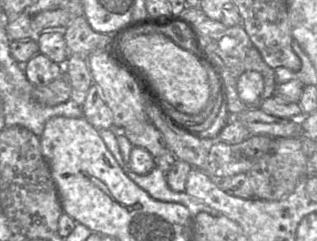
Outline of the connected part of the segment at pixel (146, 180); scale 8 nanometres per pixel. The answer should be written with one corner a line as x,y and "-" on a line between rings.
126,164
122,169
132,181
155,200
182,204
188,208
192,216
200,212
205,212
212,216
222,215
219,211
185,192
171,190
166,181
166,174
157,167
154,167
148,174
140,176
132,172

